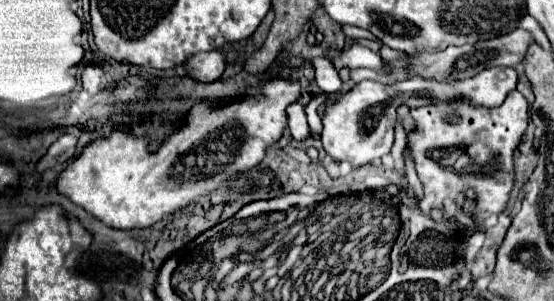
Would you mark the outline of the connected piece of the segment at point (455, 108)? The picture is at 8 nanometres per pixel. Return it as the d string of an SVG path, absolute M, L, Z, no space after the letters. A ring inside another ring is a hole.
M512 90L504 104L498 108L484 108L484 106L472 106L466 98L456 98L456 102L438 102L428 104L422 108L410 108L410 114L414 118L414 130L408 134L408 152L414 158L416 174L424 186L424 196L428 198L430 206L434 210L440 210L448 214L448 210L456 210L462 206L468 190L474 198L472 208L472 222L474 230L484 232L484 220L490 214L500 214L508 206L510 192L514 188L516 172L514 172L514 150L520 144L520 138L524 134L529 120L528 102L518 92ZM452 148L462 148L470 160L472 160L472 172L462 174L454 172L452 162L450 166L444 166L442 158L434 158L438 152L446 152Z

